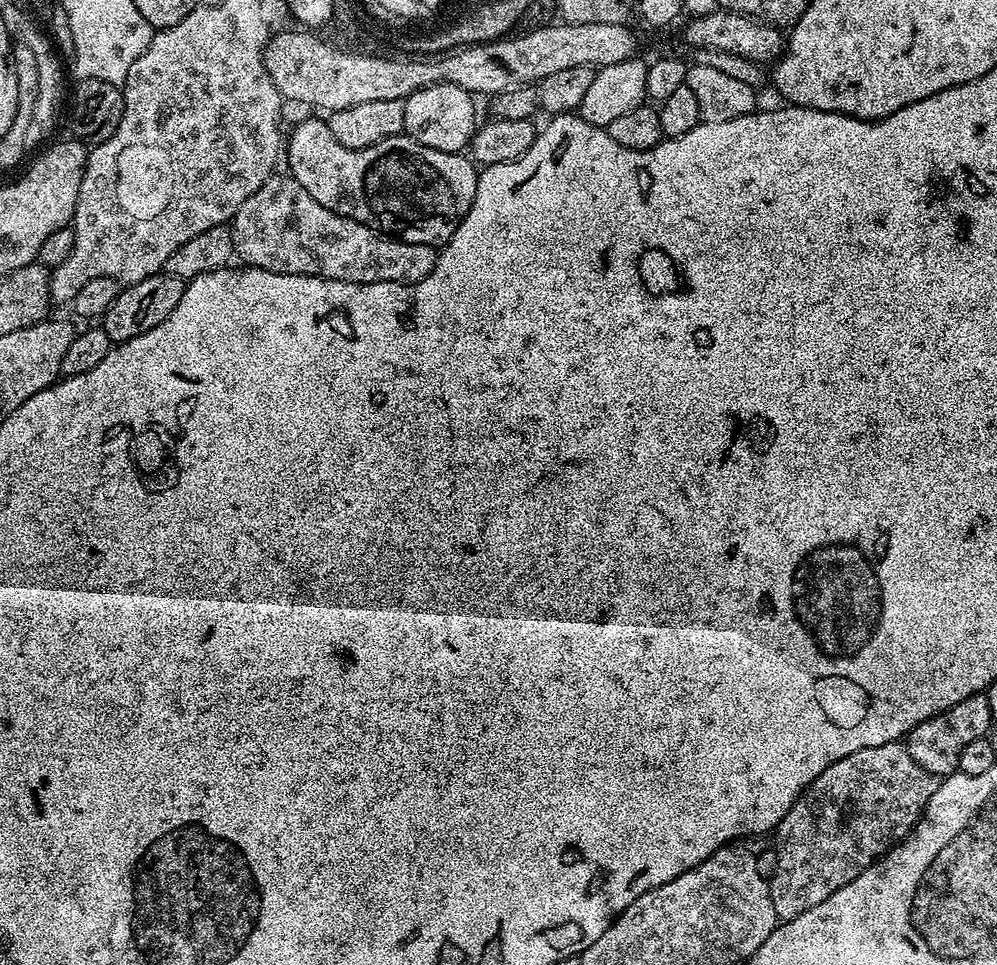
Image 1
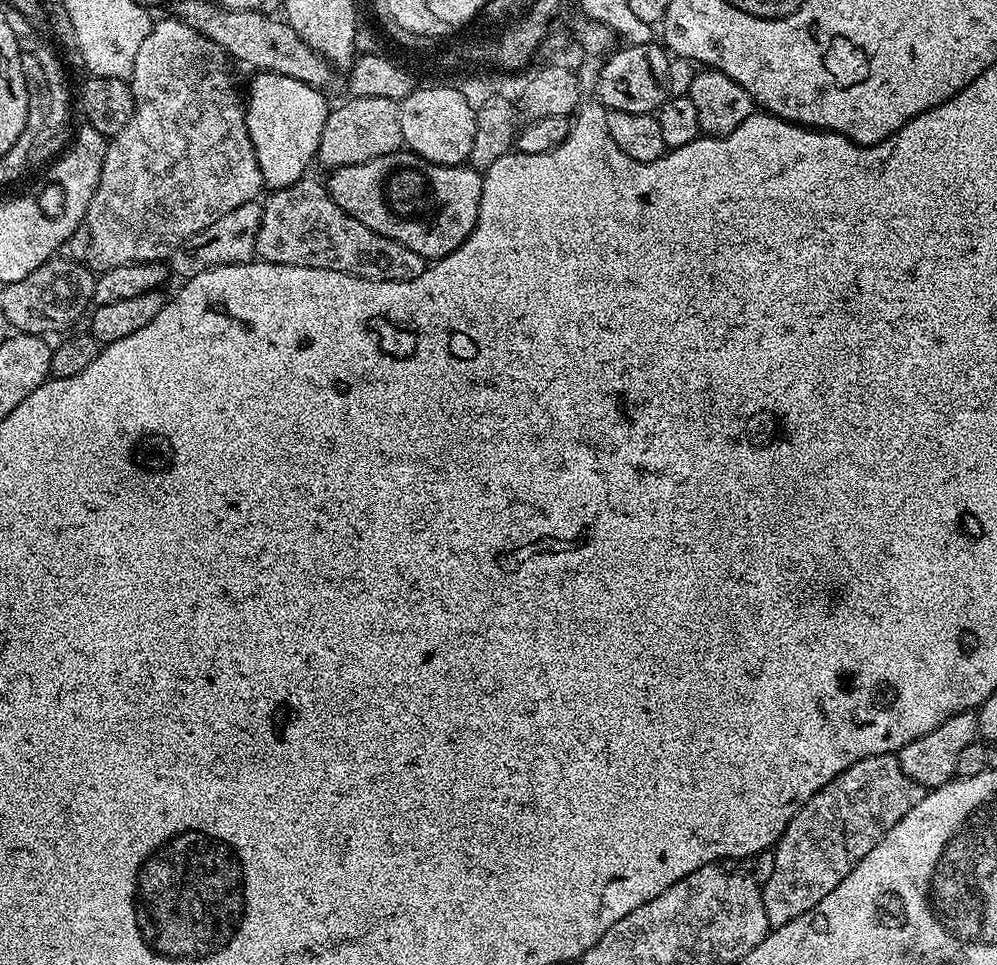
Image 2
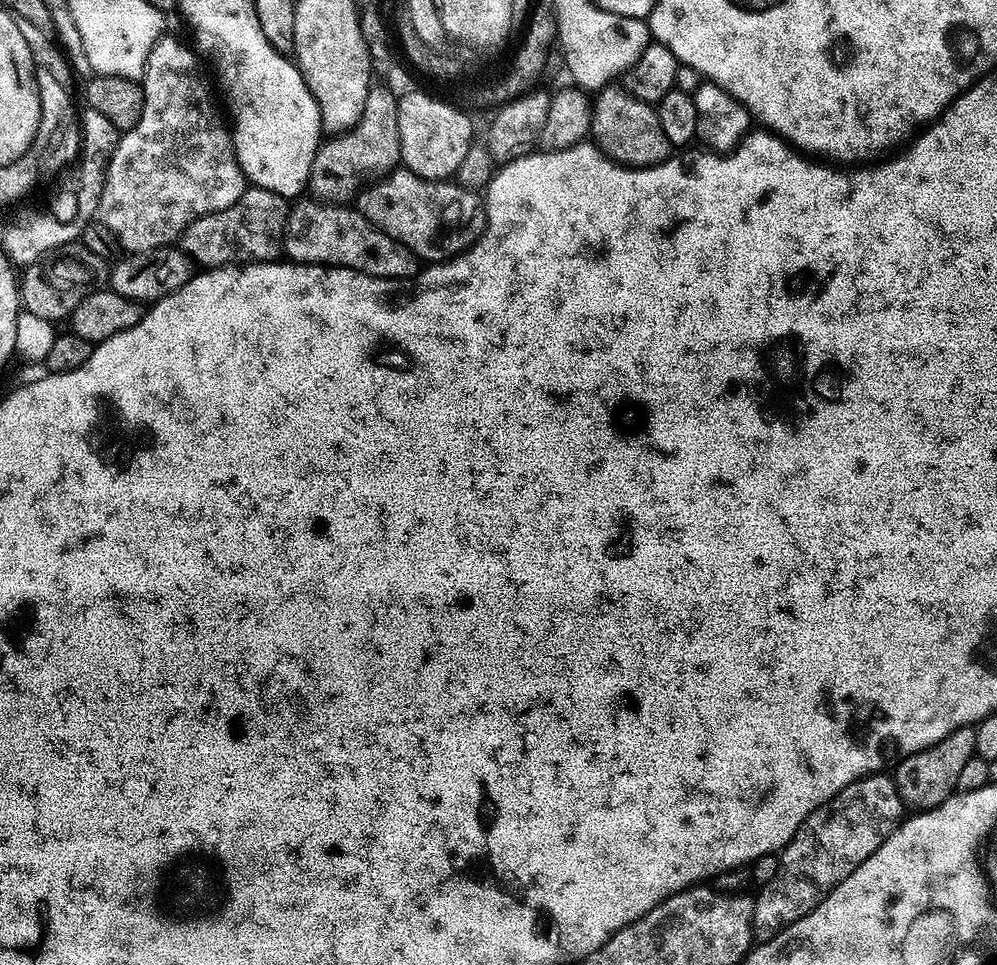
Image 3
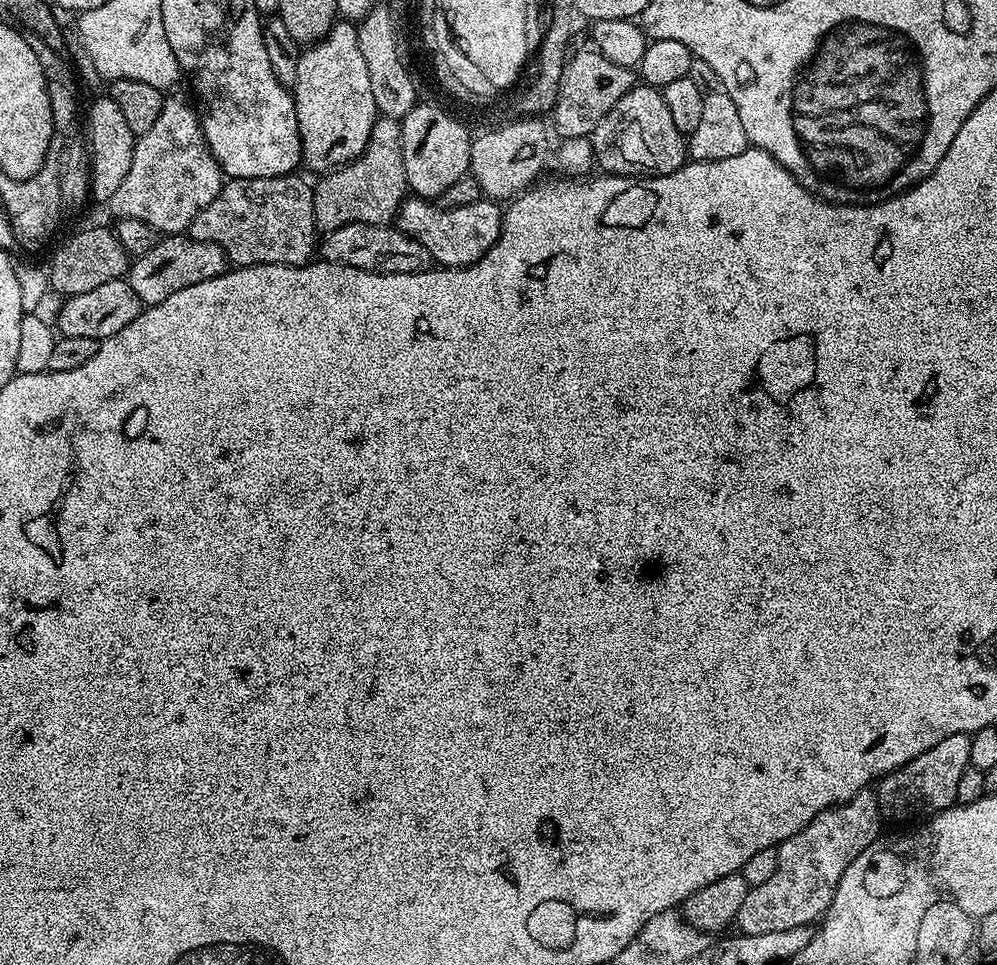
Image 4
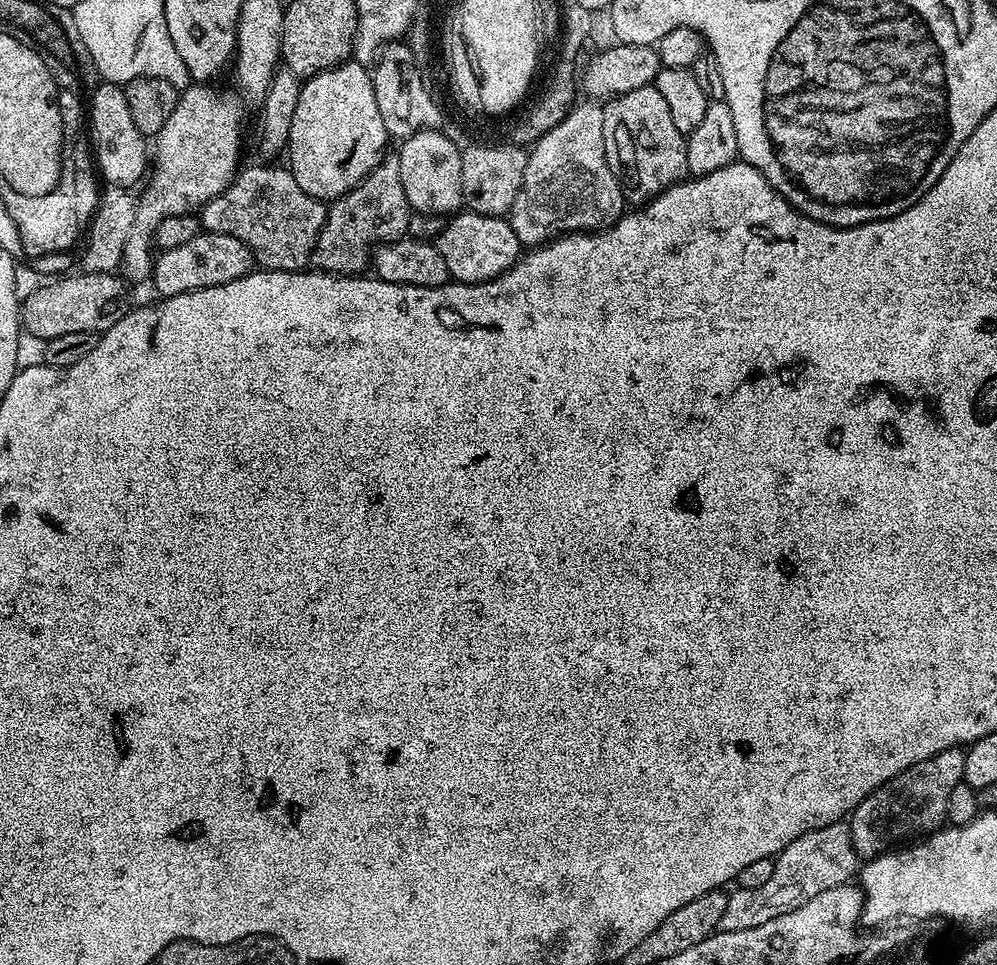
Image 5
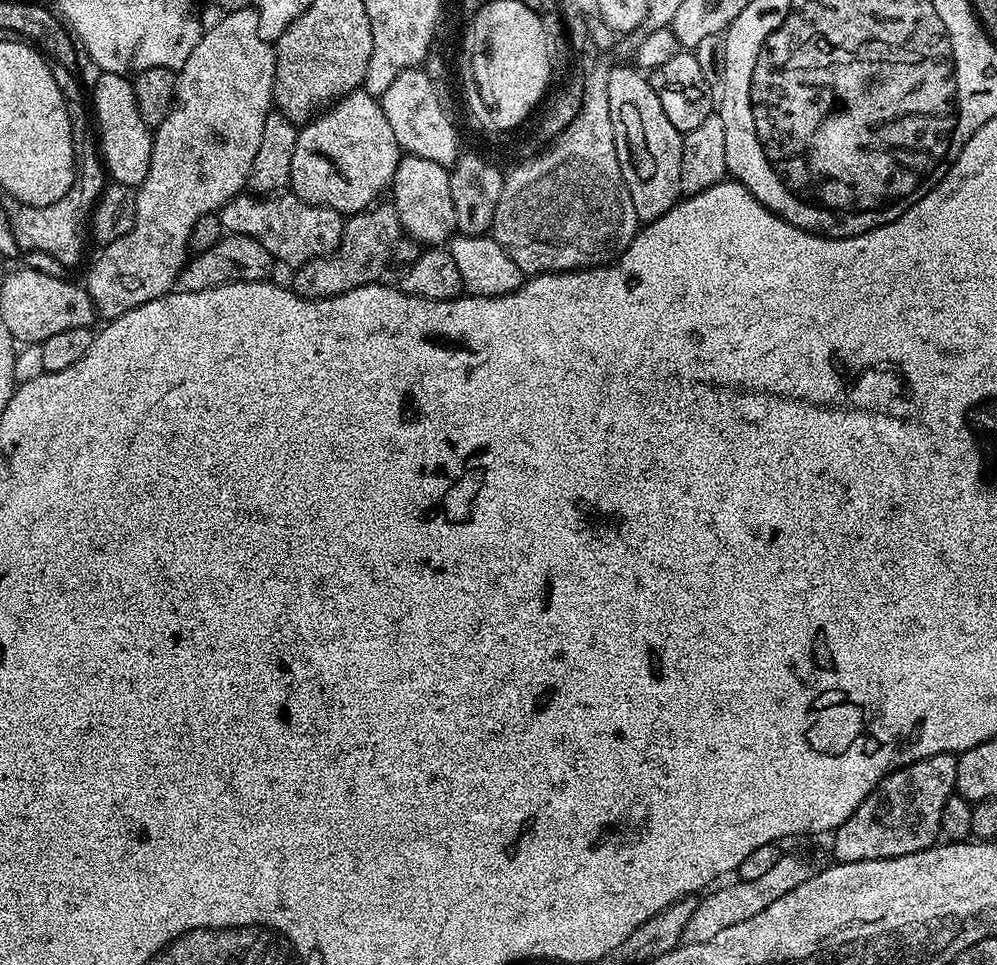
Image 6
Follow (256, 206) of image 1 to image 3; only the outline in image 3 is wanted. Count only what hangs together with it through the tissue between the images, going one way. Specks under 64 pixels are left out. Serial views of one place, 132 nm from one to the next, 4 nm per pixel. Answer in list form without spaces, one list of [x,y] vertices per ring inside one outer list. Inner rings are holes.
[[[307,199],[290,208],[283,247],[285,255],[292,259],[289,261],[300,266],[349,268],[387,280],[407,280],[420,271],[422,264],[416,253],[371,224],[355,207]]]

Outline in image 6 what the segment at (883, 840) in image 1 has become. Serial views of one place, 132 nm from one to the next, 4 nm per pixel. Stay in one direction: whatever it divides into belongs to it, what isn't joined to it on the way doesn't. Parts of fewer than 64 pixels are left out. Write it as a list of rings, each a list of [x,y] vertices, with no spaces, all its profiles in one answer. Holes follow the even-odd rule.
[[[782,854],[767,874],[761,874],[753,880],[737,879],[736,884],[728,884],[725,888],[717,887],[712,890],[717,890],[717,892],[709,891],[703,897],[705,900],[701,899],[697,903],[694,914],[690,914],[684,927],[683,943],[710,942],[710,938],[722,934],[722,930],[726,930],[729,926],[738,926],[738,922],[746,922],[746,918],[754,918],[754,914],[762,914],[762,910],[766,910],[766,906],[778,902],[778,898],[782,898],[782,894],[790,894],[790,890],[798,890],[798,886],[802,886],[802,882],[806,882],[812,875],[814,875],[814,867],[812,868],[810,861],[803,860],[800,856]]]

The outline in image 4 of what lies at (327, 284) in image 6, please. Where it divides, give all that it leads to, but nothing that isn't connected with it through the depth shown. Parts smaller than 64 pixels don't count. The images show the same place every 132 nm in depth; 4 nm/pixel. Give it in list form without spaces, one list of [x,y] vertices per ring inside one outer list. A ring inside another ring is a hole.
[[[380,116],[370,134],[370,142],[366,146],[364,153],[357,160],[353,160],[352,163],[346,164],[342,168],[337,168],[335,172],[321,175],[317,180],[320,181],[315,181],[312,197],[314,198],[316,227],[321,233],[333,232],[347,224],[391,225],[395,221],[396,215],[400,213],[400,208],[410,192],[406,182],[406,166],[402,162],[400,121],[389,116]]]

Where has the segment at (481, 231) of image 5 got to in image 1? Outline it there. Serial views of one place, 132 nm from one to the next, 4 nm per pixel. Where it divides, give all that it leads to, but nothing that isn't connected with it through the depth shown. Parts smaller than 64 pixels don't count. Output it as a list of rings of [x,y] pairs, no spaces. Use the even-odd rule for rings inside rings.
[[[323,119],[304,120],[293,130],[292,137],[286,140],[286,164],[287,160],[290,175],[314,202],[322,202],[326,210],[354,218],[385,236],[415,244],[447,244],[460,219],[470,210],[476,193],[478,168],[467,155],[422,146],[407,134],[391,136],[369,148],[347,148],[330,134]]]

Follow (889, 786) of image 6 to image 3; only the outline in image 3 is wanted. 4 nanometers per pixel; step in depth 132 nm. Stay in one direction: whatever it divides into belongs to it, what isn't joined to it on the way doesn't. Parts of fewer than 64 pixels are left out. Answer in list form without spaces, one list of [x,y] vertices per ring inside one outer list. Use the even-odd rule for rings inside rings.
[[[959,728],[954,730],[942,742],[930,746],[921,752],[915,752],[913,756],[903,757],[895,765],[894,779],[896,781],[896,793],[900,796],[901,805],[912,807],[912,810],[927,810],[937,808],[942,802],[946,802],[956,792],[958,778],[962,775],[962,769],[966,762],[973,756],[976,750],[976,729]]]

